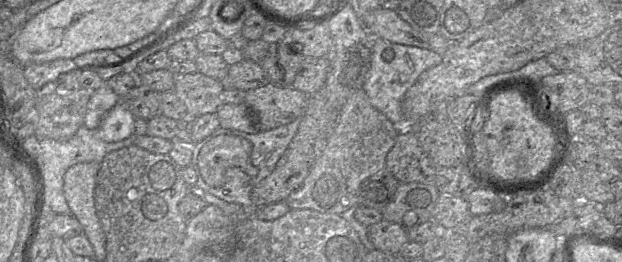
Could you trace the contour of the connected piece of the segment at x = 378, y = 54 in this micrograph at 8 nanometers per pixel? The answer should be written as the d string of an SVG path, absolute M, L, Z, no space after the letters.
M371 38L371 61L369 64L369 70L367 73L367 78L364 82L363 85L363 90L365 91L367 97L369 98L370 103L378 110L380 111L383 115L387 117L393 124L399 126L399 132L401 127L404 127L404 115L402 112L402 100L404 98L405 93L407 90L417 81L418 77L422 72L425 70L432 68L436 65L438 65L442 61L442 54L441 53L436 53L432 50L429 49L423 49L420 47L415 47L415 46L407 46L407 45L402 45L402 44L397 44L397 43L391 43L389 41L386 41L382 38Z

